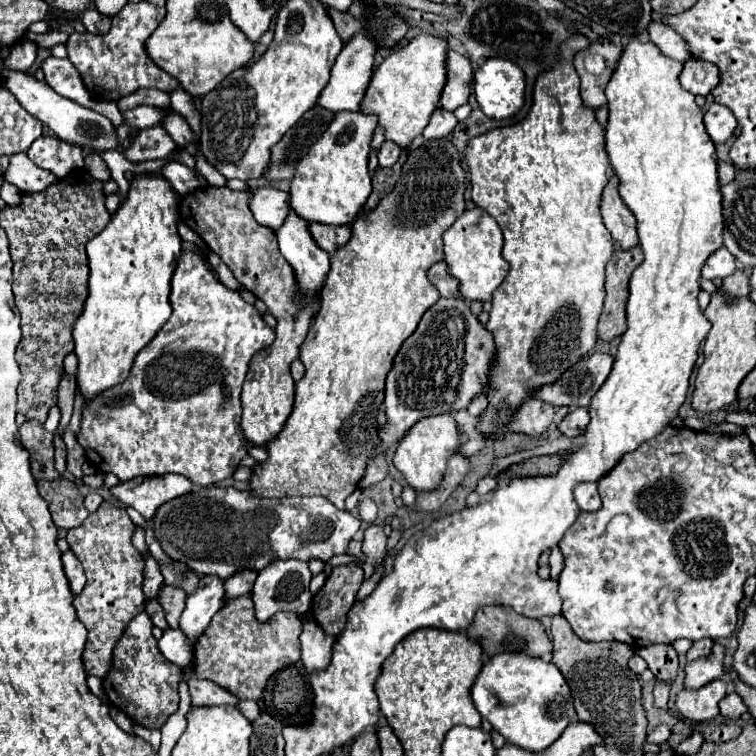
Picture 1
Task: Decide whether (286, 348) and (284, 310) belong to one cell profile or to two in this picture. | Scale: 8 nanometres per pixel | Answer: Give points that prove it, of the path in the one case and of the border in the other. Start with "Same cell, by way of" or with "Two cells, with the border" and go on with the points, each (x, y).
Same cell, by way of (287, 329)

